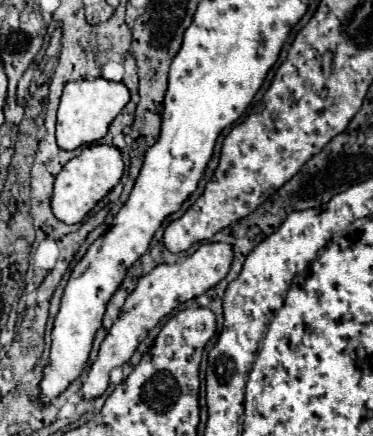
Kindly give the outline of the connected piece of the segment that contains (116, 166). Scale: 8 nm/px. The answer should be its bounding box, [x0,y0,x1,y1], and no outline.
[52,144,124,224]

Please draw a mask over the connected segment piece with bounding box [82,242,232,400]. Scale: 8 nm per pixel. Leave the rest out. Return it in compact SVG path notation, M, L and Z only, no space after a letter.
M206 242L192 256L186 256L182 262L160 264L148 276L140 278L136 290L126 298L126 304L122 306L118 320L112 324L108 336L104 338L104 342L98 350L98 358L90 366L86 382L82 382L82 396L88 400L102 396L108 388L110 372L130 360L130 356L134 354L134 350L140 344L140 338L144 334L148 334L178 304L192 300L192 298L204 294L206 290L214 288L228 274L230 264L232 264L232 248L228 244Z

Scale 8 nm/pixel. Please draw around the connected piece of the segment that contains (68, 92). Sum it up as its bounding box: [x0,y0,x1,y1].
[56,78,130,150]

